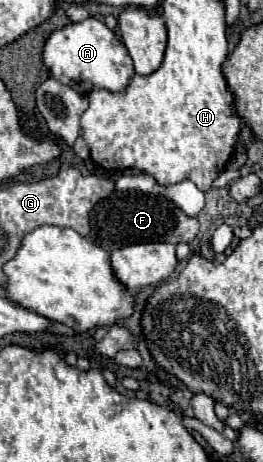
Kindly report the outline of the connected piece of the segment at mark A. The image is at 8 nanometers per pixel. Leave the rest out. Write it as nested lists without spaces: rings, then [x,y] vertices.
[[[89,17],[79,23],[69,23],[63,29],[53,31],[51,37],[45,41],[43,63],[49,69],[51,79],[79,93],[91,93],[95,89],[107,89],[111,93],[119,93],[127,89],[131,77],[135,75],[133,61],[125,45],[105,23],[101,23],[95,17]]]

